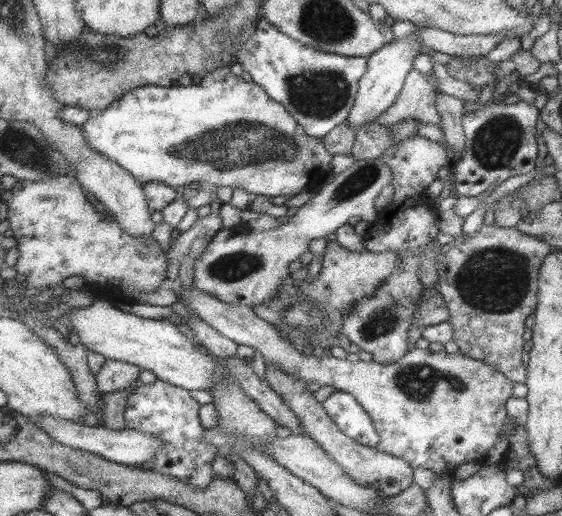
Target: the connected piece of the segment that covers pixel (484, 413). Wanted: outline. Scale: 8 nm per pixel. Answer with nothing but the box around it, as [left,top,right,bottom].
[178,285,513,472]

